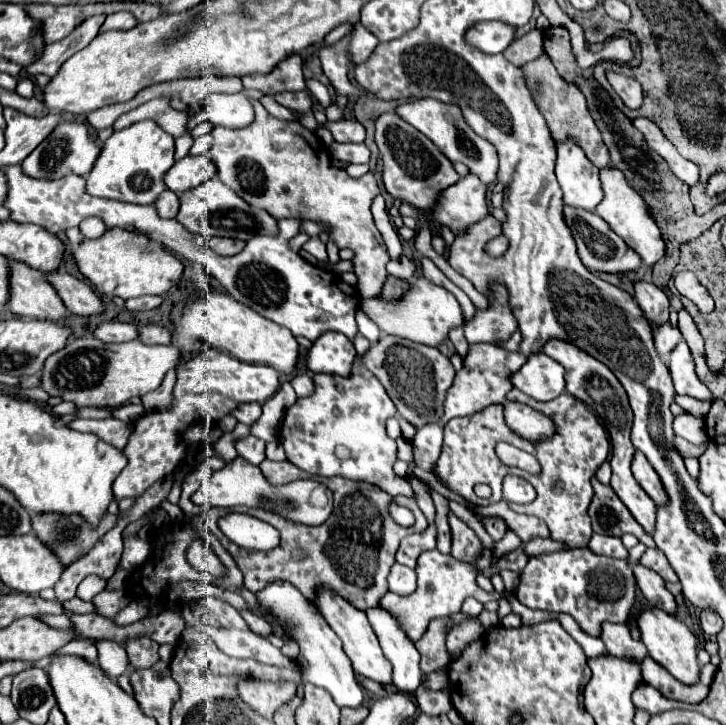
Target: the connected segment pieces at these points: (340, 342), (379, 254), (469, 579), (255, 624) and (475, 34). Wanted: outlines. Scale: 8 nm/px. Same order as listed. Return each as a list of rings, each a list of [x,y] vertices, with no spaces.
[[[326,332],[308,350],[306,368],[312,374],[336,374],[346,378],[352,372],[354,356],[356,350],[346,336],[338,332]]]
[[[250,100],[254,108],[254,122],[250,122],[242,130],[230,130],[222,126],[214,126],[212,136],[212,148],[210,158],[218,166],[218,180],[222,180],[226,186],[230,186],[238,196],[242,196],[248,204],[254,204],[258,208],[268,210],[276,218],[286,216],[302,216],[302,220],[318,220],[326,226],[330,226],[330,240],[339,249],[352,248],[356,252],[354,256],[354,273],[358,276],[358,293],[362,299],[379,295],[386,281],[386,264],[388,264],[388,252],[384,246],[384,240],[380,232],[374,226],[372,220],[372,202],[380,194],[380,188],[376,184],[376,178],[372,172],[364,174],[362,178],[348,176],[346,170],[340,170],[332,164],[328,150],[318,142],[314,132],[304,128],[296,122],[284,122],[274,116],[270,116],[258,100]]]
[[[430,550],[430,552],[422,552],[418,556],[418,566],[415,568],[418,574],[418,586],[412,594],[408,596],[398,596],[392,592],[386,592],[380,600],[380,604],[394,612],[394,616],[398,616],[398,620],[402,622],[406,634],[410,636],[412,642],[418,642],[422,638],[422,634],[426,632],[428,624],[432,618],[440,618],[440,616],[448,616],[448,614],[456,614],[462,610],[462,602],[468,596],[474,596],[476,600],[480,600],[483,604],[499,600],[501,594],[496,591],[488,593],[476,584],[476,576],[478,572],[474,572],[474,568],[470,568],[468,562],[456,560],[454,556],[446,556],[440,554],[438,550]]]
[[[240,612],[240,614],[242,614],[242,618],[246,620],[246,624],[248,624],[258,636],[262,636],[262,638],[272,636],[272,626],[266,624],[266,620],[262,620],[262,618],[258,618],[258,616],[250,614],[250,612]]]
[[[478,22],[466,32],[466,42],[484,54],[500,54],[514,40],[514,28],[504,22]]]

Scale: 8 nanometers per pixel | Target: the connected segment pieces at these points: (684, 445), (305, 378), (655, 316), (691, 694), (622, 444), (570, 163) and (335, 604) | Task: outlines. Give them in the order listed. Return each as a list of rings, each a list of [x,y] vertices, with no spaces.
[[[674,436],[674,448],[678,450],[678,454],[682,456],[682,458],[698,458],[698,456],[702,456],[704,454],[704,450],[706,450],[706,446],[696,446],[688,441],[684,440],[684,438],[678,438],[678,436]]]
[[[298,374],[298,376],[294,376],[290,384],[296,388],[296,394],[298,394],[300,398],[310,396],[310,394],[314,392],[314,380],[312,380],[312,376],[308,376],[308,374]]]
[[[638,280],[638,282],[634,282],[634,290],[636,290],[634,298],[636,298],[638,306],[644,310],[644,314],[654,324],[660,324],[660,322],[668,320],[670,302],[668,302],[668,296],[662,290],[658,290],[656,284]]]
[[[646,656],[642,660],[642,678],[646,684],[658,688],[666,698],[680,700],[680,702],[700,702],[708,694],[708,686],[702,684],[678,684],[670,672],[666,672],[658,662]]]
[[[550,340],[544,346],[542,352],[548,354],[550,358],[554,358],[556,362],[560,362],[566,368],[566,392],[572,394],[574,398],[580,398],[582,402],[590,404],[594,408],[594,412],[600,416],[600,420],[602,420],[602,424],[608,430],[610,440],[612,440],[612,460],[610,460],[612,482],[610,482],[610,486],[614,488],[618,498],[626,504],[626,508],[632,512],[632,516],[644,526],[644,530],[652,532],[654,530],[654,508],[656,508],[656,504],[650,500],[650,496],[646,496],[646,492],[642,488],[638,488],[638,482],[634,480],[634,476],[630,472],[630,460],[634,458],[636,448],[630,444],[632,408],[628,404],[628,398],[626,398],[622,384],[602,362],[588,356],[586,352],[582,352],[580,348],[576,348],[570,342]]]
[[[562,140],[558,146],[556,178],[564,192],[564,202],[576,208],[594,210],[602,200],[598,168],[586,160],[586,154],[574,140]]]
[[[318,588],[318,592],[314,594],[314,604],[318,604],[318,610],[322,612],[322,616],[326,616],[326,622],[330,624],[330,628],[338,634],[338,638],[344,644],[344,652],[352,662],[352,668],[356,674],[366,676],[374,682],[380,684],[390,684],[392,682],[392,666],[386,660],[386,656],[382,654],[382,648],[378,644],[376,634],[370,628],[370,622],[366,618],[366,612],[354,608],[352,604],[348,604],[346,600],[342,600],[342,596],[338,596],[336,592],[330,592],[328,588]]]

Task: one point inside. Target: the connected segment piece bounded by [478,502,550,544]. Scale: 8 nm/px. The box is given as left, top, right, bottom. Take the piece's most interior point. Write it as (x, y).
(526, 527)

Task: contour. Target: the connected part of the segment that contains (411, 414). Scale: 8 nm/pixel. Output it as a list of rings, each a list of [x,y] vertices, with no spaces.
[[[384,334],[380,336],[378,344],[370,346],[370,350],[362,356],[362,362],[386,388],[398,414],[414,424],[414,428],[422,428],[422,424],[442,418],[442,404],[448,388],[452,386],[456,370],[450,358],[440,354],[438,348]]]

